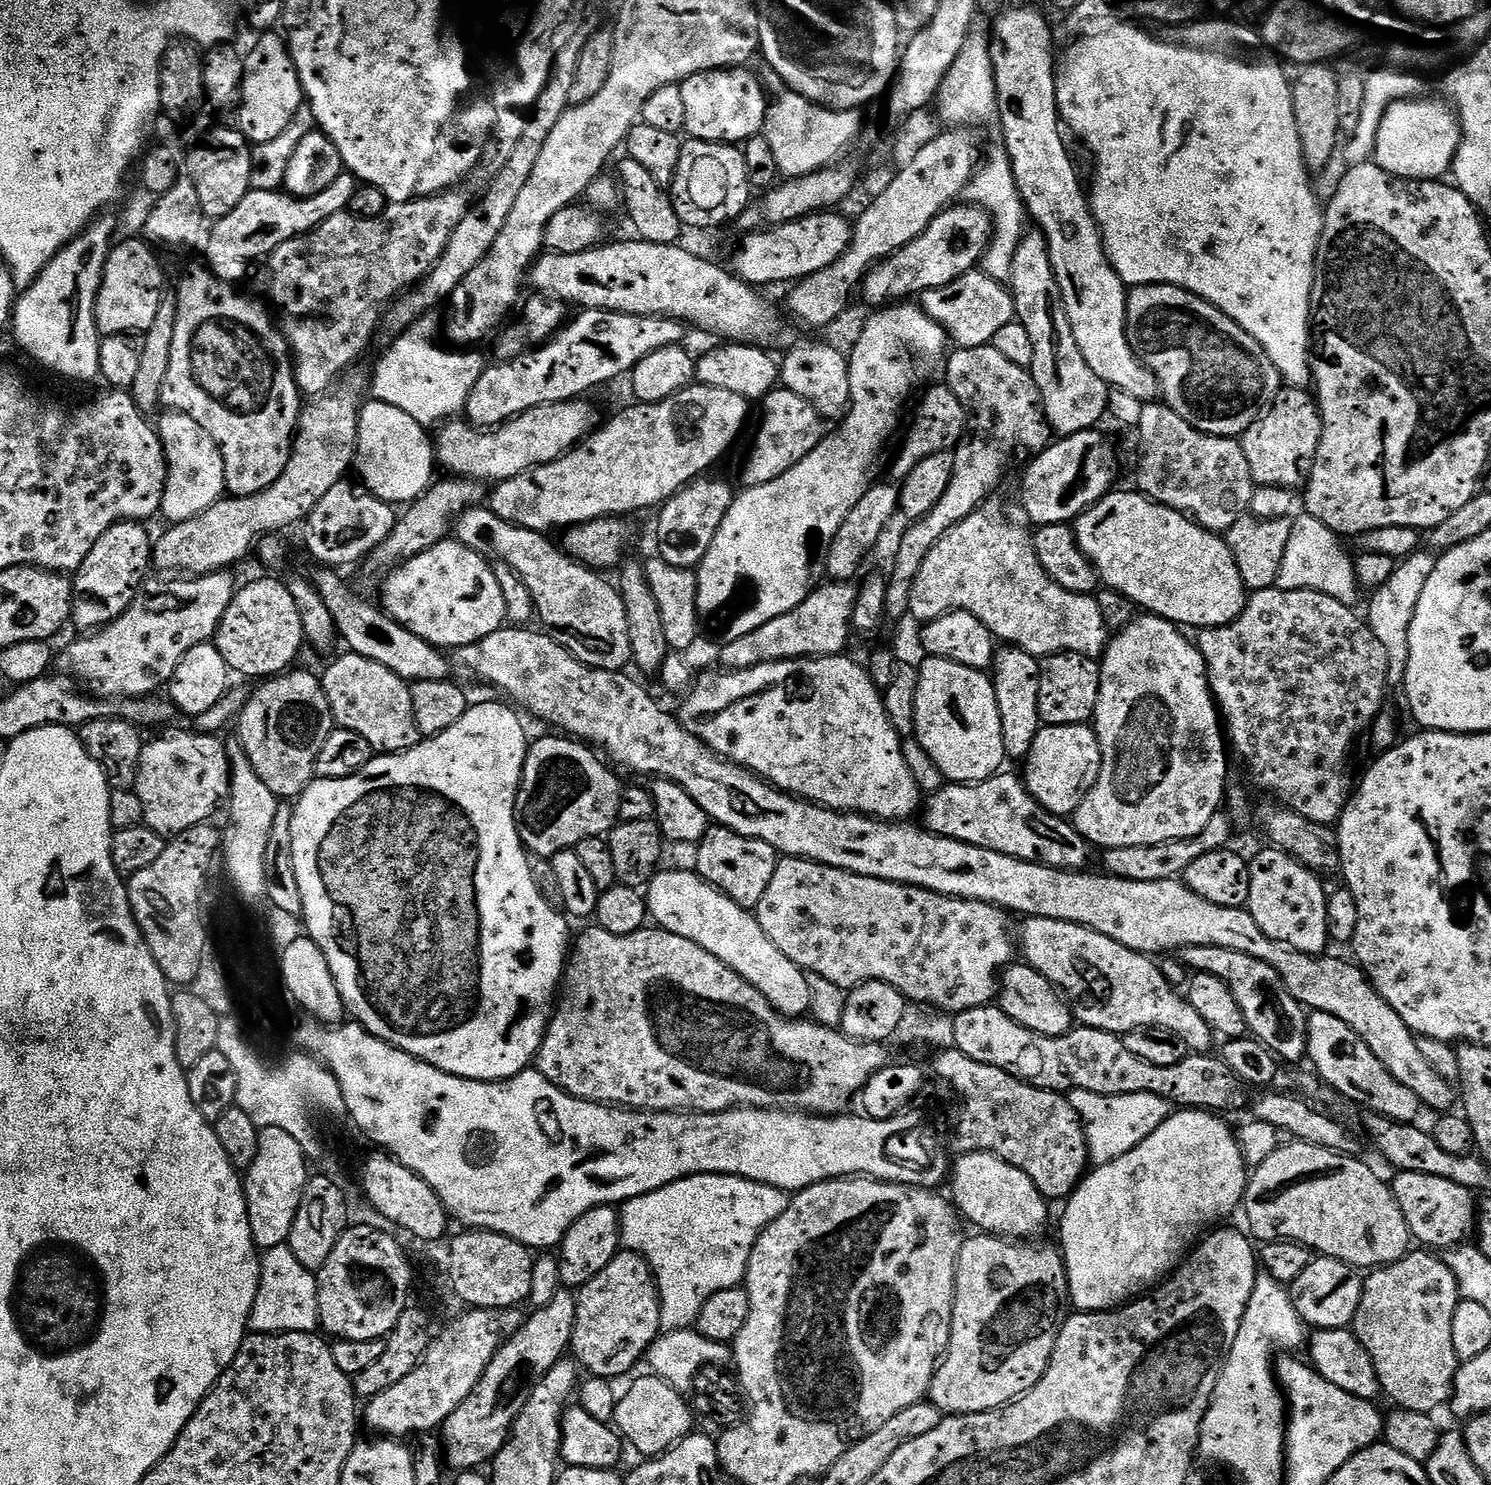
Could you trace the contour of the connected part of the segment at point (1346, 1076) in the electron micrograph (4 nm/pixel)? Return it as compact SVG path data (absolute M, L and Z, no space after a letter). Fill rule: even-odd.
M1312 1012L1308 1016L1308 1054L1307 1059L1312 1060L1315 1075L1325 1085L1328 1084L1340 1096L1361 1104L1361 1109L1377 1112L1386 1118L1396 1120L1400 1124L1416 1124L1419 1121L1422 1105L1418 1094L1409 1090L1374 1058L1374 1050L1342 1022L1342 1018L1334 1018L1334 1014L1325 1012Z

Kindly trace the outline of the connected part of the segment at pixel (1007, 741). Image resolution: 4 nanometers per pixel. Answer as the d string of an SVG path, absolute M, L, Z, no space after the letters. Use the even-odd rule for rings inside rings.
M1004 646L997 651L990 669L994 694L998 698L998 714L1002 714L1002 746L1009 761L1023 761L1034 746L1034 738L1040 733L1042 721L1038 710L1040 689L1040 660L1026 654L1026 650Z

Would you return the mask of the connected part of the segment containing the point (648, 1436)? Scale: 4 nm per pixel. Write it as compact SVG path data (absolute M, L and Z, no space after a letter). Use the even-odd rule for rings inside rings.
M655 1374L640 1376L628 1388L628 1393L621 1395L616 1402L616 1418L614 1427L629 1445L632 1444L641 1452L641 1457L655 1458L670 1448L675 1448L679 1440L693 1431L692 1412L694 1408L688 1404L678 1390L674 1390Z

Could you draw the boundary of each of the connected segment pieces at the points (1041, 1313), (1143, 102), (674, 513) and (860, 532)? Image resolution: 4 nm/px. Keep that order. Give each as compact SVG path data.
M972 1234L963 1241L960 1253L956 1259L956 1301L952 1307L952 1329L950 1330L950 1342L946 1355L941 1359L932 1385L928 1391L930 1403L940 1411L941 1414L949 1416L965 1416L975 1412L989 1412L992 1408L1002 1408L1005 1404L1012 1403L1018 1397L1023 1396L1039 1382L1042 1374L1046 1374L1046 1366L1050 1362L1050 1354L1054 1350L1054 1342L1060 1333L1062 1315L1060 1316L1060 1304L1067 1305L1070 1297L1068 1295L1068 1273L1064 1270L1064 1257L1061 1249L1055 1243L1036 1244L1040 1242L1016 1243L1007 1238L989 1236L987 1234Z
M1120 22L1109 30L1105 36L1088 36L1085 40L1080 40L1077 44L1072 44L1065 54L1064 60L1059 61L1058 71L1056 73L1056 101L1060 111L1060 119L1063 127L1069 133L1073 132L1082 143L1088 147L1088 152L1092 155L1092 160L1096 163L1096 173L1092 176L1092 188L1090 184L1090 203L1092 205L1092 216L1096 219L1097 226L1100 227L1100 236L1104 240L1104 249L1108 255L1108 261L1114 266L1118 278L1126 286L1135 286L1137 284L1169 284L1178 286L1187 292L1193 292L1198 298L1210 302L1222 314L1234 318L1246 334L1250 334L1262 346L1262 350L1268 356L1270 362L1280 372L1283 383L1294 388L1308 388L1312 381L1312 366L1310 363L1310 321L1312 318L1312 287L1316 277L1316 251L1320 245L1320 235L1324 229L1324 208L1316 201L1316 192L1312 189L1312 180L1310 169L1304 165L1304 155L1302 154L1302 142L1298 138L1298 126L1294 118L1294 102L1292 101L1292 84L1290 76L1284 73L1285 65L1265 45L1262 43L1262 37L1259 31L1247 28L1244 24L1200 24L1201 22L1192 22L1177 34L1173 40L1167 40L1164 36L1151 36L1148 32L1143 32L1143 27L1133 26L1128 22Z
M708 479L693 480L659 509L655 551L670 562L670 566L699 569L702 558L706 558L706 550L710 550L714 542L714 534L718 534L718 526L722 526L722 518L726 518L726 510L730 510L734 499L731 486L724 480Z
M873 483L872 487L866 490L866 494L862 494L862 498L854 505L854 510L846 514L846 522L838 526L838 534L834 534L834 542L830 546L824 563L827 579L837 584L855 581L861 575L860 567L863 566L864 559L875 550L876 543L883 538L884 531L888 528L888 523L894 518L897 519L899 510L899 487L895 483L893 485Z

